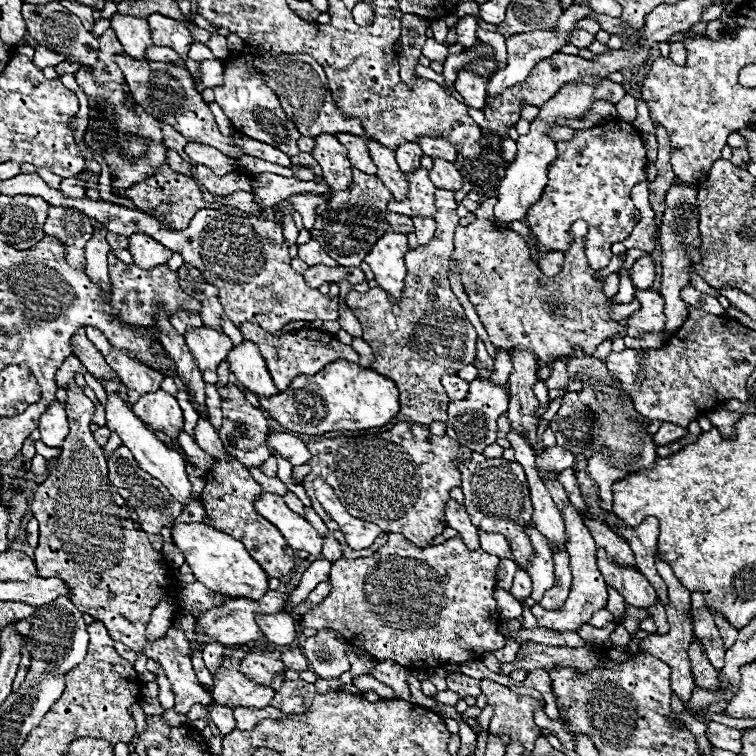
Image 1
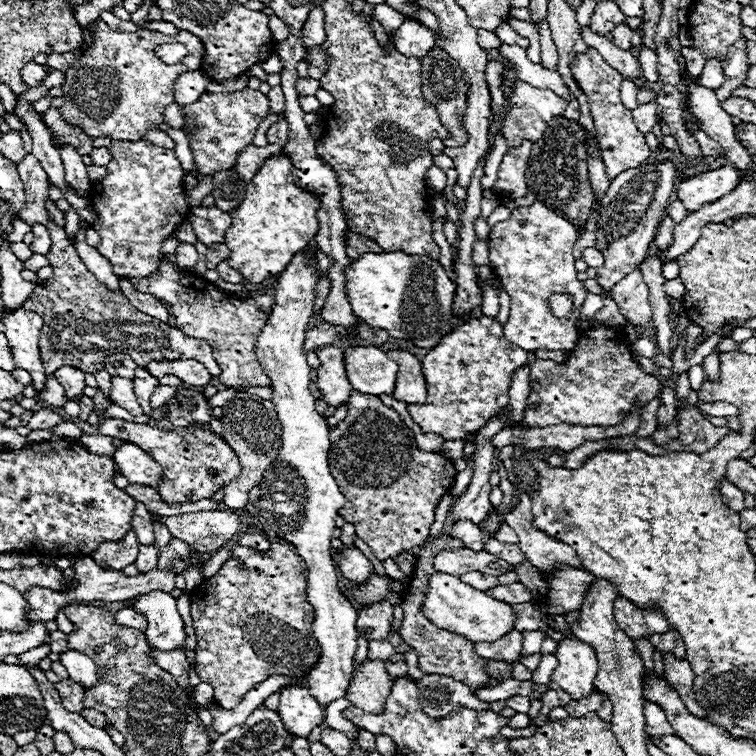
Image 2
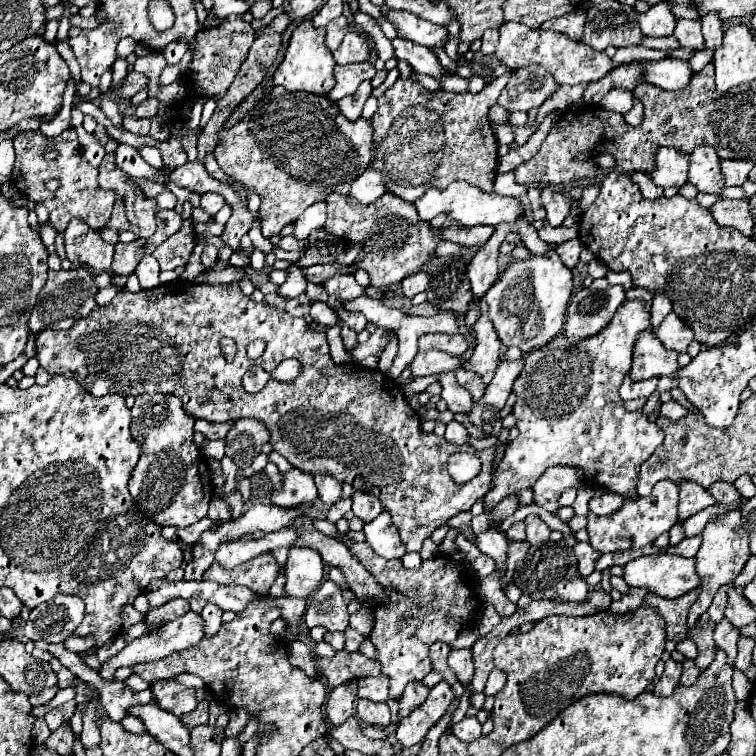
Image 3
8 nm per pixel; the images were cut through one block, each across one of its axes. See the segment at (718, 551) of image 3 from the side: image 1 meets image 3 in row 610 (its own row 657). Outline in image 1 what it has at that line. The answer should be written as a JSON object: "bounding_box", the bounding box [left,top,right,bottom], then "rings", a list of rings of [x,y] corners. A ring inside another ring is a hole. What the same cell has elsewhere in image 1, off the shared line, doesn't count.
{"bounding_box":[688,642,720,692],"rings":[[[692,642],[688,648],[690,664],[692,664],[692,676],[698,688],[708,690],[708,692],[718,692],[720,682],[718,682],[718,670],[712,668],[712,664],[706,658],[706,652],[700,642]]]}

